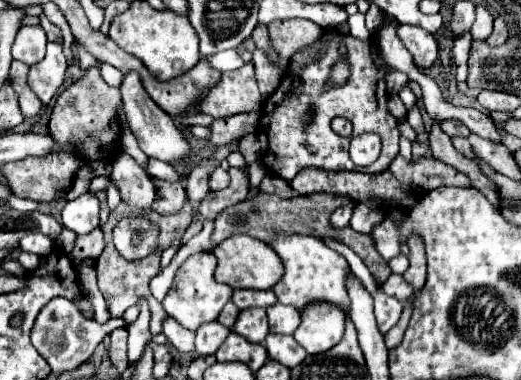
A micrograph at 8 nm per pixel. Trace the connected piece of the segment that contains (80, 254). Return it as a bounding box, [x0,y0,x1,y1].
[68,228,104,266]

